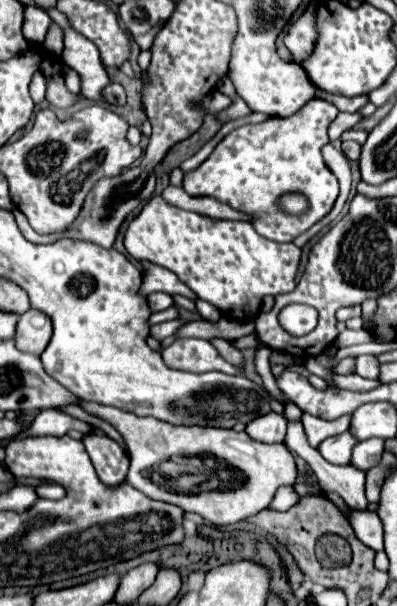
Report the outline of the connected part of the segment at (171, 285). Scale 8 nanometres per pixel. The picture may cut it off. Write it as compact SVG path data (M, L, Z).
M140 262L144 268L144 282L142 282L142 296L148 296L152 292L164 292L174 296L186 296L190 300L196 300L196 294L186 286L186 284L178 280L178 276L174 272L170 272L168 268L162 268L158 264L152 262Z

